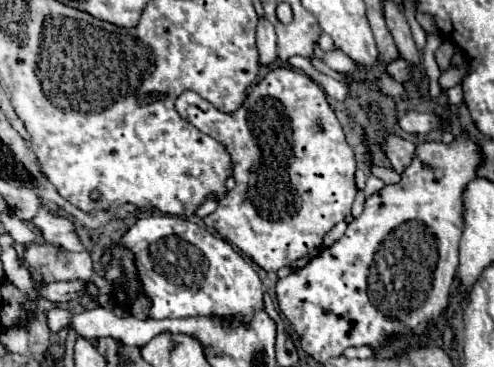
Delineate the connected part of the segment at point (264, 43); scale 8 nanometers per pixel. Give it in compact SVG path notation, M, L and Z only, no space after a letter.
M264 16L258 22L258 32L256 32L256 40L258 40L258 52L260 52L260 64L268 66L270 62L276 60L276 34L274 34L274 26L270 20L266 20Z

